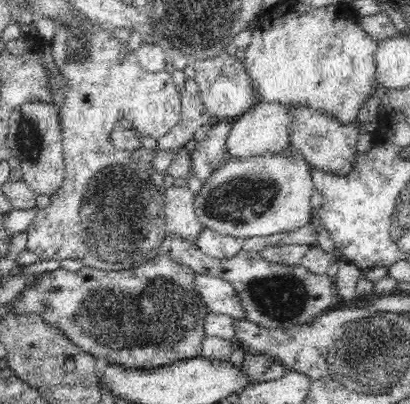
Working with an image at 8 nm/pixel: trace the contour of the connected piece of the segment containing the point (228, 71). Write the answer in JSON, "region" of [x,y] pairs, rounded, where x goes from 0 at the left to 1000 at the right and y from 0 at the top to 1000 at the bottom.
{"region":[[[546,126],[522,144],[471,149],[468,158],[488,245],[524,300],[585,290],[624,257],[624,218],[615,213],[615,196],[600,183],[590,149],[571,141],[568,131]]]}

